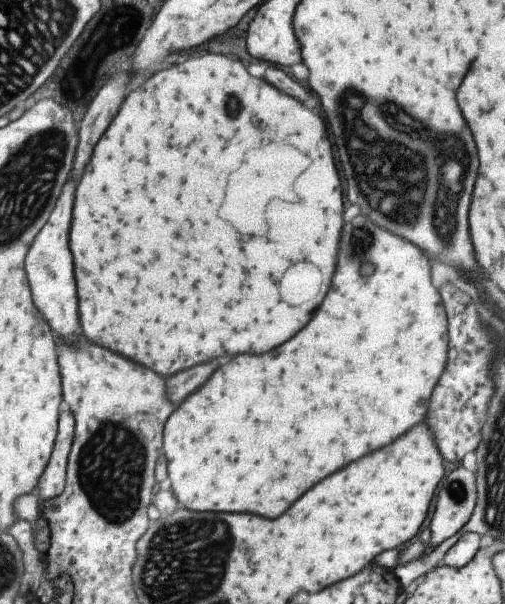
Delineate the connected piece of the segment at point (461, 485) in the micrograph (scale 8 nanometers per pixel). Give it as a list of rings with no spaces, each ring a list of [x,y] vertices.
[[[459,465],[439,481],[430,520],[429,547],[456,536],[469,521],[475,505],[475,477]]]

